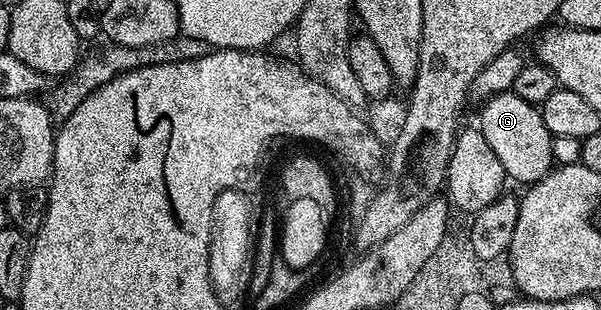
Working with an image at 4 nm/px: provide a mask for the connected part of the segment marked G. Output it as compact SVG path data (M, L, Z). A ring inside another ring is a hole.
M504 91L501 95L494 95L491 99L483 100L480 111L478 130L482 137L486 137L490 149L502 161L502 169L509 180L517 179L523 185L536 183L546 177L552 170L552 137L550 129L546 129L546 121L542 121L539 106L527 103L514 92Z

